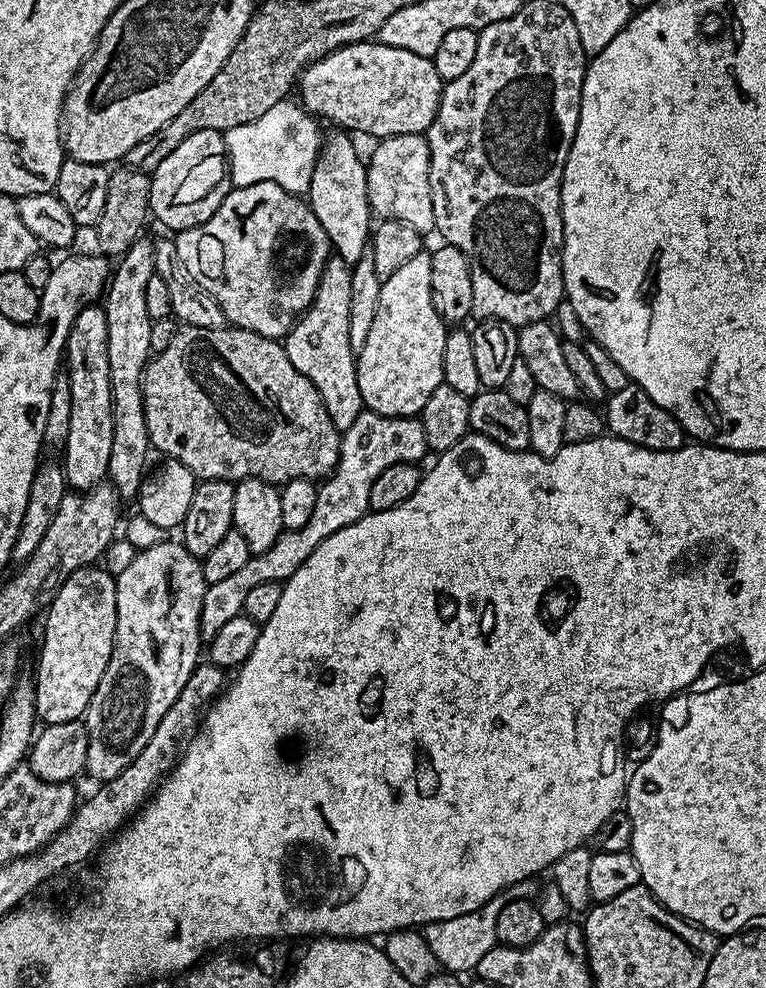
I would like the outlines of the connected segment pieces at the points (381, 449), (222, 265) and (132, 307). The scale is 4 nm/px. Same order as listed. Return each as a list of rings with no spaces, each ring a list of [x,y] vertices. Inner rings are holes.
[[[367,410],[360,412],[354,426],[350,426],[350,430],[343,432],[340,437],[340,457],[331,476],[327,477],[316,489],[318,502],[314,502],[314,514],[310,514],[310,522],[306,522],[306,526],[302,526],[298,530],[281,532],[278,542],[274,542],[274,546],[270,546],[270,550],[253,554],[246,562],[246,566],[242,566],[242,570],[236,571],[235,574],[230,574],[230,578],[207,585],[202,598],[201,629],[218,629],[226,622],[230,622],[230,618],[241,615],[244,611],[246,594],[251,588],[258,586],[258,582],[274,582],[275,580],[283,582],[290,579],[294,570],[298,570],[298,566],[302,566],[302,562],[306,562],[306,558],[310,558],[310,554],[314,554],[314,550],[318,550],[318,546],[322,546],[322,542],[326,542],[326,538],[330,538],[330,534],[338,534],[338,530],[342,530],[368,515],[370,486],[374,486],[374,478],[378,478],[378,474],[382,474],[382,470],[387,470],[388,467],[395,464],[415,464],[423,461],[423,456],[429,455],[429,452],[426,430],[422,430],[422,422],[417,417],[383,416]]]
[[[254,182],[254,186],[233,188],[226,194],[222,206],[218,206],[218,210],[214,210],[210,219],[190,230],[175,233],[174,239],[178,246],[178,258],[182,258],[182,262],[186,265],[188,277],[194,282],[198,282],[198,286],[202,286],[202,290],[206,290],[206,294],[210,294],[214,298],[214,302],[218,302],[218,306],[224,311],[225,321],[229,325],[245,328],[254,334],[262,334],[271,340],[280,340],[287,336],[288,331],[300,319],[301,314],[314,302],[318,282],[322,278],[324,267],[328,265],[330,255],[328,235],[326,230],[322,230],[322,222],[318,222],[318,218],[313,214],[311,203],[307,199],[301,198],[297,193],[282,190],[282,186],[278,186],[274,182]]]
[[[141,238],[119,257],[116,273],[111,273],[102,296],[102,307],[106,314],[106,350],[110,357],[110,370],[120,372],[143,373],[153,355],[150,346],[150,326],[152,319],[146,310],[146,285],[156,271],[154,262],[154,244],[150,239]]]

